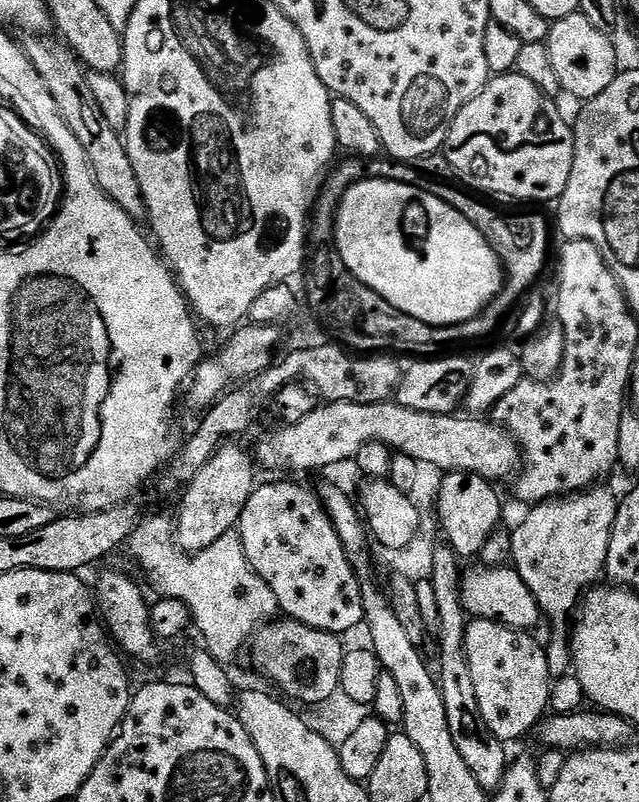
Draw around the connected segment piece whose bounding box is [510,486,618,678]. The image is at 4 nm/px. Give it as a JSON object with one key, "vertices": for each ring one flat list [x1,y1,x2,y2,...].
{"vertices":[[597,486,563,498,546,500,542,504,529,507,525,511,528,513,525,514,524,521,517,528,511,529,511,567,515,568,522,578,522,582,526,582,526,586,530,586,530,594,534,594,541,613,547,619,548,616,552,619,552,641,547,641,546,644,548,674,552,678,567,676,573,671,570,636,567,631,563,632,563,628,569,627,570,621,577,615,586,593,599,581,596,579,605,575,604,563,610,550,610,534,616,517,618,496,604,487,608,486]]}

